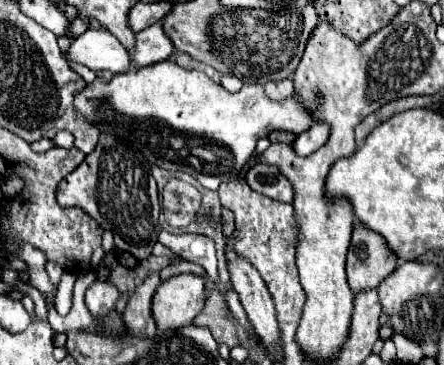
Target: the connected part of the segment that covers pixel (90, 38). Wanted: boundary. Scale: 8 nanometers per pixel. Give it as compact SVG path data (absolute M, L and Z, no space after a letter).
M87 30L71 40L69 50L63 54L67 62L77 62L93 72L109 70L113 74L129 70L129 56L123 44L105 30Z

